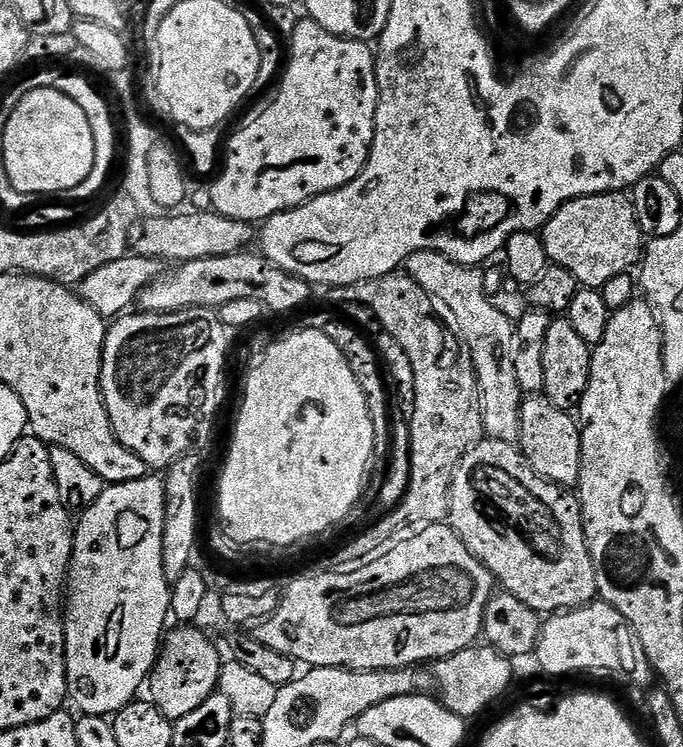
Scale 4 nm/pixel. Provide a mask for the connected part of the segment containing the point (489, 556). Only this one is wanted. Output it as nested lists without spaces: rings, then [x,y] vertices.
[[[501,440],[480,441],[462,458],[452,479],[452,505],[448,507],[450,527],[462,542],[492,572],[503,591],[514,594],[530,610],[541,614],[570,612],[597,599],[596,571],[584,537],[584,515],[575,491],[539,476],[515,444]]]

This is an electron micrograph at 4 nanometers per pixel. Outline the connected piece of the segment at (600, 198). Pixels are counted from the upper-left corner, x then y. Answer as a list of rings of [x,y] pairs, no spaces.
[[[603,192],[566,202],[542,229],[549,261],[570,270],[580,285],[597,290],[610,278],[632,272],[646,251],[646,237],[638,226],[638,214],[631,199],[618,192]]]

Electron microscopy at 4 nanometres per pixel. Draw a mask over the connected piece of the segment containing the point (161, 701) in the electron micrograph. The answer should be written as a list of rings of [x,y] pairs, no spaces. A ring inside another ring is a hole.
[[[176,626],[171,632],[172,629],[163,641],[156,667],[152,669],[150,700],[167,720],[175,722],[186,718],[186,714],[194,714],[194,710],[219,689],[222,659],[215,642],[196,626]]]

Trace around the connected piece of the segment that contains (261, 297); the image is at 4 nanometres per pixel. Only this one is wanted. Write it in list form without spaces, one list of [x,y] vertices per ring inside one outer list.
[[[245,250],[243,252],[235,252],[234,254],[226,254],[225,256],[219,256],[218,258],[198,258],[197,260],[191,260],[185,264],[173,267],[173,272],[169,274],[161,275],[159,280],[154,280],[150,286],[146,286],[143,291],[140,292],[138,297],[138,308],[141,312],[177,312],[183,308],[211,308],[213,310],[219,310],[222,306],[226,306],[226,302],[234,302],[238,298],[254,298],[258,302],[262,302],[265,309],[269,313],[272,312],[292,312],[295,308],[300,308],[308,300],[308,292],[310,292],[310,285],[306,283],[302,278],[298,278],[294,274],[290,274],[286,270],[282,270],[274,262],[270,262],[259,251]]]

